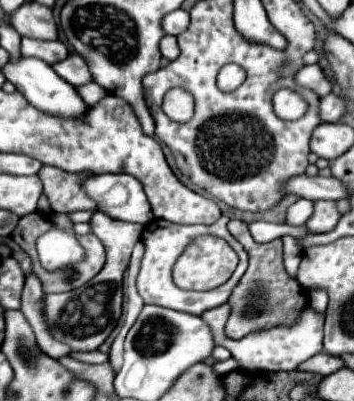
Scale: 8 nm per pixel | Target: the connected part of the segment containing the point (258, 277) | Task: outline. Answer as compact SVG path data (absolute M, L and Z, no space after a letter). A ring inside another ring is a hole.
M239 219L229 221L227 229L249 253L249 269L245 271L243 279L239 281L239 285L233 289L233 293L229 297L229 303L233 305L233 309L231 309L231 317L227 321L227 329L225 329L227 337L241 339L255 329L271 329L275 325L293 323L293 319L297 317L297 309L301 309L307 303L307 299L303 297L305 289L295 279L291 279L283 267L281 239L273 239L269 243L255 243L249 229L247 229L247 223L243 223ZM249 303L257 305L259 311L255 315L247 315Z

